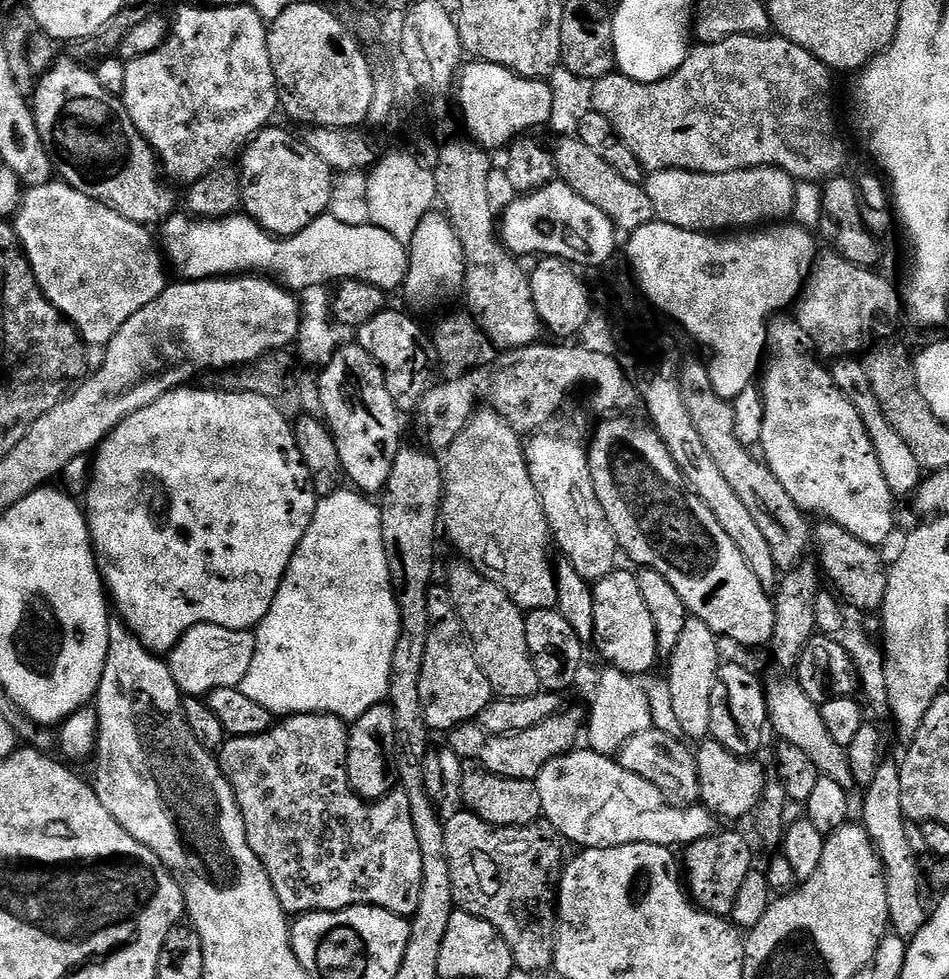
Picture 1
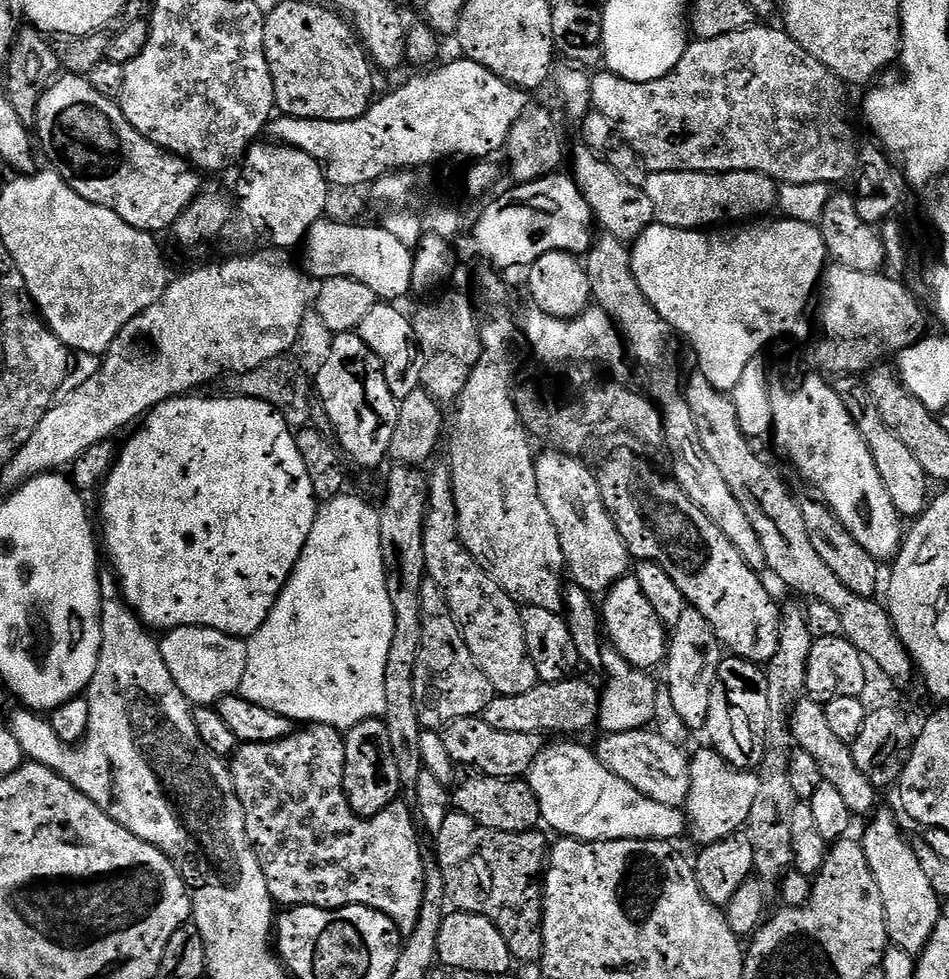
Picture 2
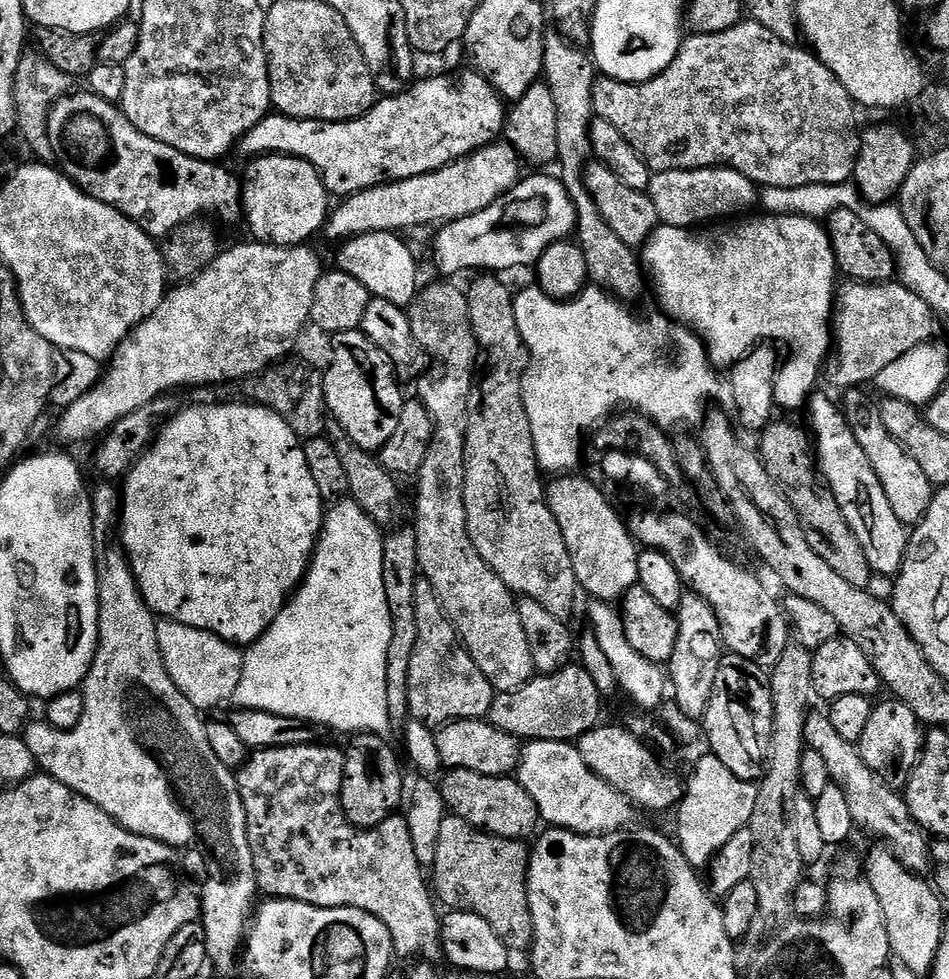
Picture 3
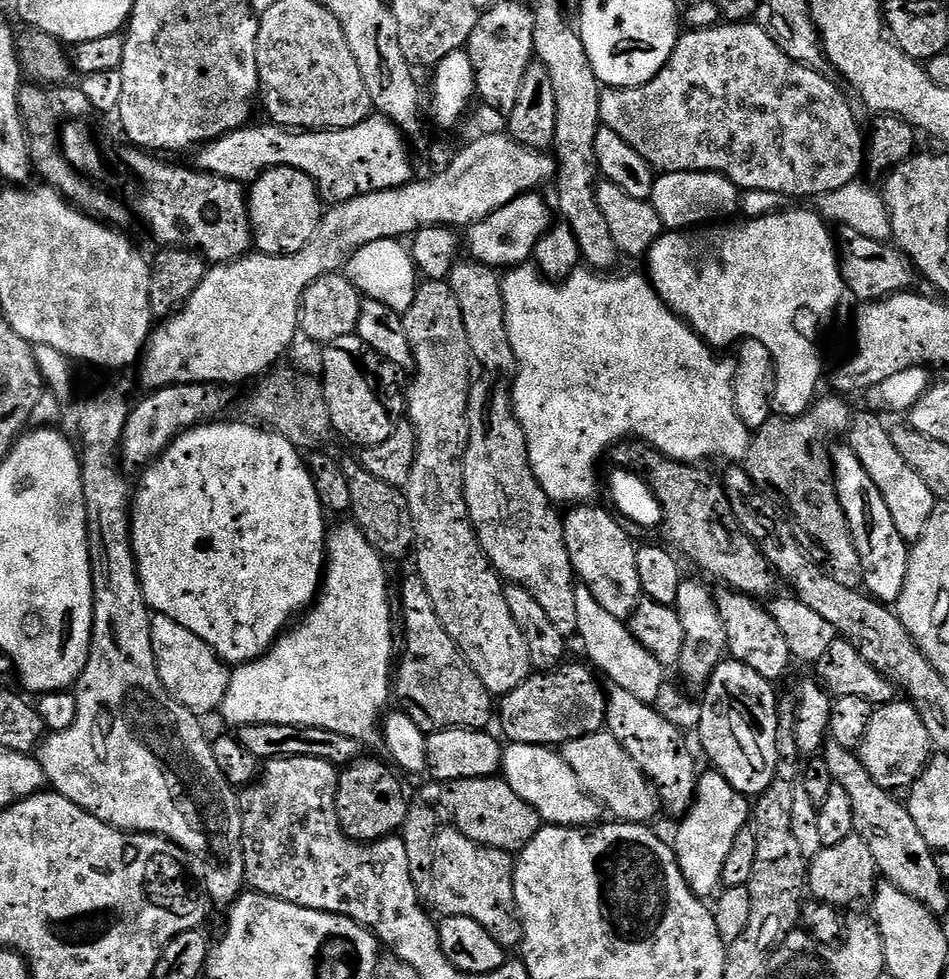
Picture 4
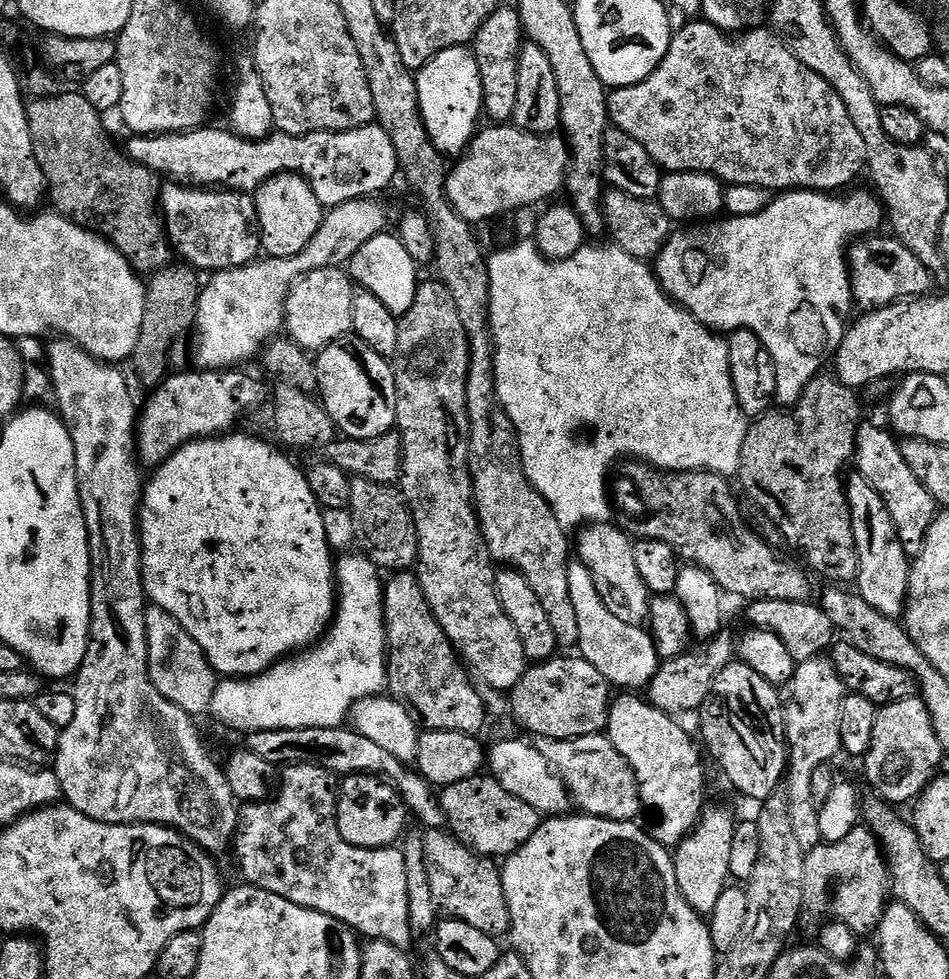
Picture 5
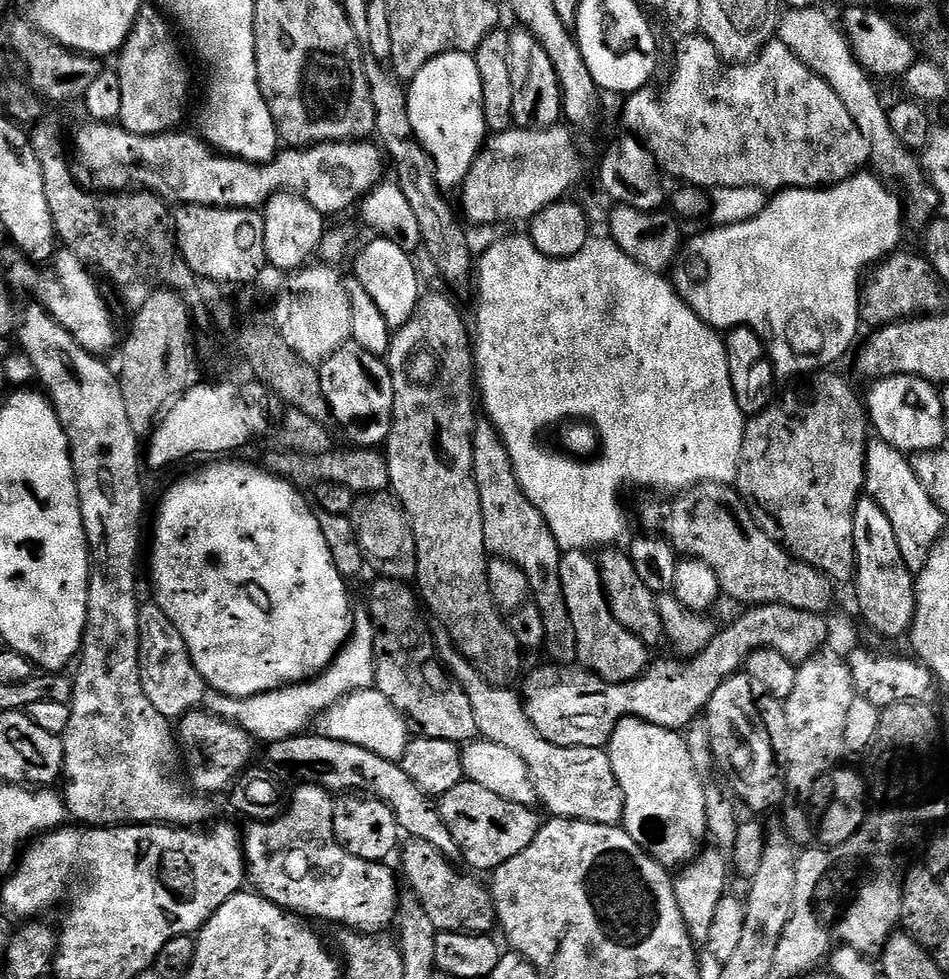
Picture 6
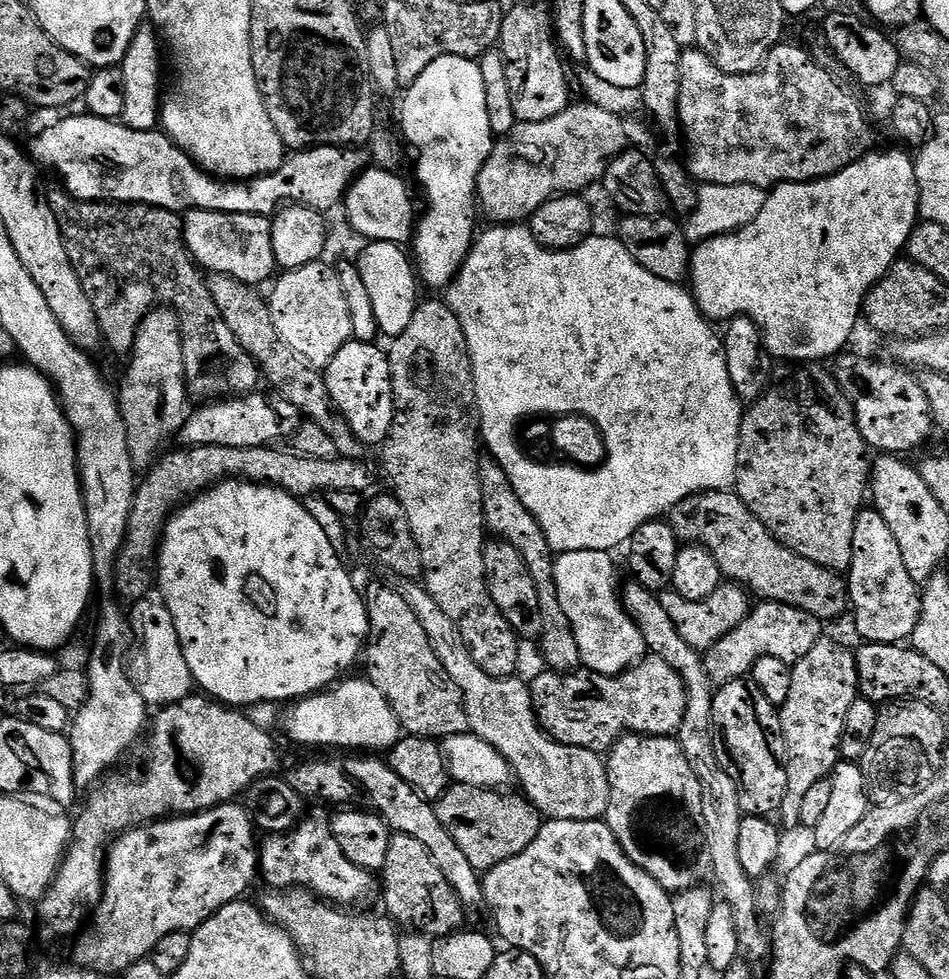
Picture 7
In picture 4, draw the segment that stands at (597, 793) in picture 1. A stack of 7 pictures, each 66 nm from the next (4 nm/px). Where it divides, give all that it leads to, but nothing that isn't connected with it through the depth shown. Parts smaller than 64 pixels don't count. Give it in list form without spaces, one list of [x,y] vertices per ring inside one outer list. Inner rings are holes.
[[[509,743],[504,748],[501,773],[510,788],[528,805],[534,806],[541,821],[547,824],[589,827],[601,819],[600,802],[586,793],[564,756],[547,745]]]

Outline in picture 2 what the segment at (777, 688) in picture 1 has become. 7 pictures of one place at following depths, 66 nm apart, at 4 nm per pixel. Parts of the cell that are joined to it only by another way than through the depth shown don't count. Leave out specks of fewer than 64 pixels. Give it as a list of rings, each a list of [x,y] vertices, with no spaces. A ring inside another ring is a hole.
[[[801,698],[792,712],[792,739],[795,747],[806,750],[806,754],[814,757],[814,762],[818,762],[824,775],[824,783],[834,786],[834,790],[838,790],[838,794],[842,794],[842,799],[846,801],[846,806],[852,813],[857,817],[864,815],[867,817],[877,807],[877,805],[875,806],[877,785],[872,784],[870,778],[866,778],[866,774],[862,774],[862,770],[858,770],[858,766],[854,766],[849,741],[838,738],[832,733],[824,713],[824,705]]]

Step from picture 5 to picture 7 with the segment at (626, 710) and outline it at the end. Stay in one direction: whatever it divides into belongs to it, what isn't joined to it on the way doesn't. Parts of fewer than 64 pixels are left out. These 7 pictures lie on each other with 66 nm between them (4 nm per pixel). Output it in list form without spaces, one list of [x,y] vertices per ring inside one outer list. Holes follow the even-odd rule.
[[[625,734],[607,753],[606,763],[610,782],[606,823],[630,862],[646,870],[646,874],[650,874],[650,878],[654,878],[654,882],[658,882],[658,886],[665,888],[669,894],[697,887],[703,881],[700,879],[709,875],[712,863],[706,842],[706,822],[702,818],[702,786],[694,770],[690,770],[686,754],[682,754],[679,739]]]

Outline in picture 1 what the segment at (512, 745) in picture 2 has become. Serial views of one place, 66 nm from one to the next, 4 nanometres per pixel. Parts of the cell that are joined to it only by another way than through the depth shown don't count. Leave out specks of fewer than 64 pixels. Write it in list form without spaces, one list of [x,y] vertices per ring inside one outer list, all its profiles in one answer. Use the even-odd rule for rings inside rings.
[[[580,708],[561,711],[551,716],[546,722],[534,726],[530,730],[522,730],[514,734],[490,734],[480,727],[479,723],[469,722],[460,724],[447,733],[447,747],[452,748],[454,754],[462,762],[477,760],[479,767],[485,772],[492,772],[496,776],[505,776],[515,780],[535,781],[546,763],[556,756],[564,756],[577,747],[576,739],[581,739],[586,728],[586,712]]]

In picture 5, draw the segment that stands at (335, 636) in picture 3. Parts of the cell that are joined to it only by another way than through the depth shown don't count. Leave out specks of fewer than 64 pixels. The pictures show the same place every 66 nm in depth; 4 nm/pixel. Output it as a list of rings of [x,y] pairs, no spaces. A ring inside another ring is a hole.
[[[363,554],[348,556],[344,561],[337,563],[334,568],[334,579],[338,585],[338,603],[334,613],[334,619],[330,627],[325,631],[322,639],[311,645],[307,649],[308,656],[301,655],[301,660],[293,659],[291,662],[281,663],[279,666],[273,666],[264,673],[263,676],[255,678],[228,678],[223,682],[217,683],[216,693],[212,699],[210,716],[213,716],[220,724],[225,724],[232,732],[244,732],[251,734],[253,732],[265,732],[266,730],[302,730],[303,728],[338,728],[345,723],[346,717],[351,713],[352,707],[363,699],[379,697],[385,691],[388,683],[388,665],[386,663],[386,641],[384,638],[384,584],[382,583],[381,573],[375,564]]]

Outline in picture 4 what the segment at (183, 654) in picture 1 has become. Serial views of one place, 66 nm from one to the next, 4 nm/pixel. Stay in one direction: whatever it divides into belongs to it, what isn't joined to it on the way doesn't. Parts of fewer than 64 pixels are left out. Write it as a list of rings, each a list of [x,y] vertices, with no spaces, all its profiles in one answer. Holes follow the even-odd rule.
[[[153,615],[150,638],[162,686],[166,686],[172,697],[182,702],[182,706],[186,706],[197,716],[204,718],[207,717],[207,712],[215,713],[226,698],[229,665],[221,660],[220,655],[209,644],[202,642],[198,634],[186,630],[186,626],[174,622],[174,618],[169,616]]]

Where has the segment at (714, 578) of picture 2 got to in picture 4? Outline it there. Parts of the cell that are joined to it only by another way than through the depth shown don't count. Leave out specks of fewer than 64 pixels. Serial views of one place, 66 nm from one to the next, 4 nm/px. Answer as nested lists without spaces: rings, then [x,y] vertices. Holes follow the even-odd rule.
[[[728,594],[725,600],[719,601],[720,612],[724,616],[724,625],[728,635],[728,652],[731,659],[740,660],[746,666],[758,670],[762,678],[779,682],[788,672],[788,663],[793,663],[794,657],[786,642],[786,634],[772,617],[771,611],[764,608],[759,599],[745,594]]]

